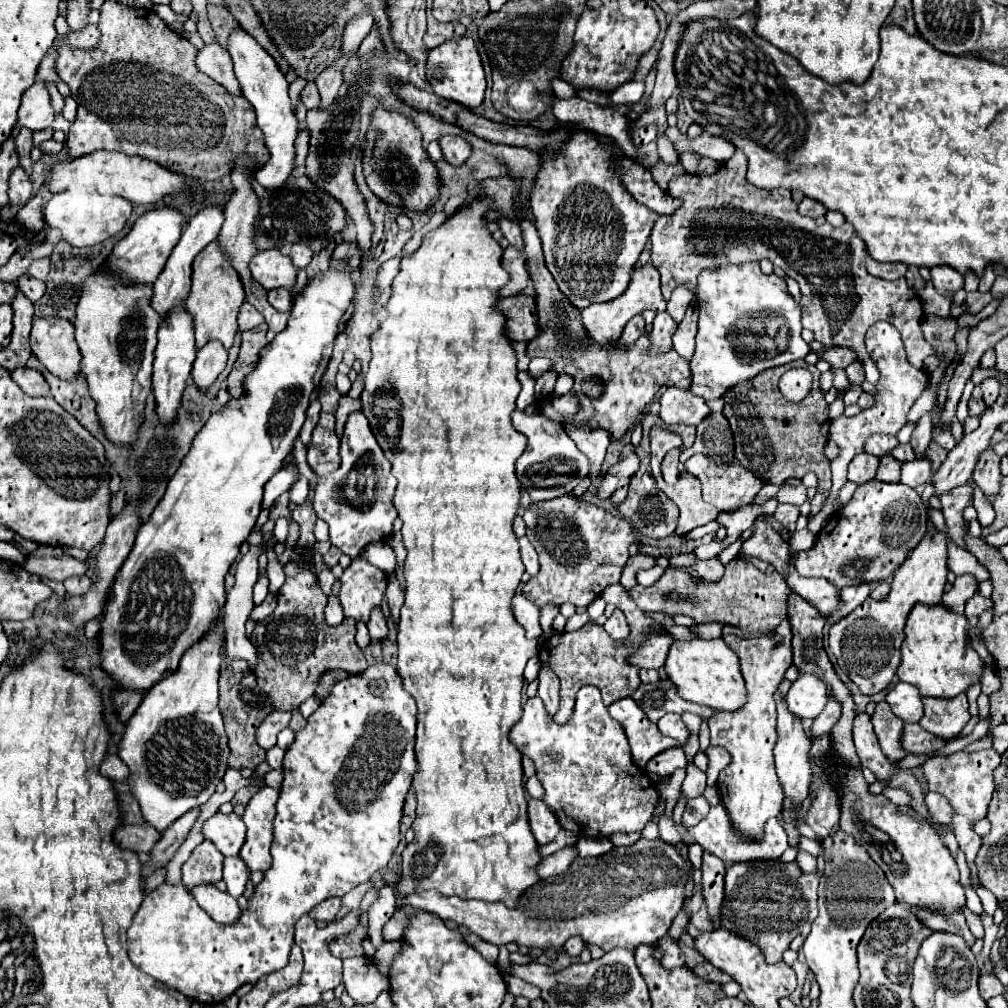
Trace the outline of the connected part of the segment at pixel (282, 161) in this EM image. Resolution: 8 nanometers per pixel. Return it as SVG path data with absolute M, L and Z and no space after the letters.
M234 31L228 39L228 53L234 61L234 73L240 81L242 95L252 103L256 111L256 125L262 129L265 145L269 151L268 163L264 169L258 171L256 179L266 189L274 191L284 185L284 181L292 173L292 165L295 158L294 142L298 137L298 119L292 109L292 101L288 97L288 81L284 73L280 71L274 57L268 55L268 51L256 43L252 35L246 31Z

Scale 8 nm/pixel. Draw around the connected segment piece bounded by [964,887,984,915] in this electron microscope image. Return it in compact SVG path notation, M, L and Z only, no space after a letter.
M964 887L964 893L966 893L966 907L968 907L970 911L974 911L974 913L982 915L982 913L984 913L984 909L982 909L982 903L980 903L980 899L978 899L976 891L974 891L974 889L970 889L970 887Z

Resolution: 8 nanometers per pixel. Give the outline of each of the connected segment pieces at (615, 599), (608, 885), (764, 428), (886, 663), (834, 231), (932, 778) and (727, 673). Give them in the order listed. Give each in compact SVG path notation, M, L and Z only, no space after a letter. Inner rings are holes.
M620 583L606 587L606 591L602 591L601 597L604 598L607 604L613 604L616 608L624 611L624 615L628 617L630 635L626 639L622 639L622 641L616 641L604 631L604 627L590 621L578 631L560 633L558 639L546 639L546 643L542 647L542 653L540 653L540 659L548 661L554 667L554 673L560 679L560 705L558 705L558 711L554 715L556 723L566 723L566 719L570 717L572 707L574 707L576 691L582 685L600 687L606 705L612 705L612 703L620 701L622 697L630 697L640 685L640 677L638 677L640 669L628 661L630 655L634 655L650 639L650 635L664 633L664 627L658 621L654 621L642 609L634 607L632 599L626 595L626 589Z
M640 839L630 847L616 847L610 853L594 859L576 859L566 873L554 875L550 879L542 879L528 887L516 901L516 907L508 909L506 903L484 903L474 899L460 899L460 897L444 897L438 895L438 891L416 891L410 899L406 899L406 905L412 905L416 909L428 911L438 915L440 919L452 919L458 925L466 925L472 933L480 935L484 941L490 941L494 945L506 945L510 941L526 947L538 947L538 949L550 949L558 951L566 939L578 935L586 943L598 945L604 951L610 951L614 947L626 947L634 949L640 943L654 945L658 937L662 937L676 913L680 911L684 903L684 891L688 881L688 865L682 859L680 851L676 851L674 845L664 843L662 839Z
M742 383L722 397L726 401L724 417L730 421L736 445L736 459L740 461L740 465L752 471L758 479L762 479L768 485L780 485L784 479L804 477L808 471L814 471L820 479L820 489L828 493L830 461L824 455L824 447L830 435L830 415L828 415L828 403L820 387L818 391L810 393L812 403L806 399L796 405L788 403L788 409L772 405L772 409L766 407L766 411L756 411L754 395L748 397L748 393L750 391L746 391L746 383Z
M936 527L928 529L922 541L906 551L906 559L896 567L892 575L892 591L882 601L866 601L850 615L840 619L830 629L830 649L844 669L844 673L858 685L864 695L876 695L884 691L900 663L900 643L904 639L904 623L910 607L916 601L934 605L944 595L944 585L948 581L948 533Z
M736 151L732 159L712 175L674 175L668 181L666 193L682 201L678 211L656 219L650 235L650 261L662 277L662 295L666 299L670 299L674 287L680 285L696 293L698 277L704 269L770 259L804 289L804 329L810 329L816 341L828 347L854 349L864 363L868 383L876 385L880 379L876 361L868 355L864 345L864 335L876 321L888 321L900 331L908 361L914 367L924 369L924 359L936 355L920 331L924 311L920 297L914 295L908 281L904 277L886 281L870 275L866 271L866 245L854 235L848 223L840 227L828 223L816 225L814 219L802 217L796 211L790 191L764 191L750 185L746 181L746 155L742 155L742 151ZM716 207L724 211L720 223L714 219Z
M990 747L984 751L976 751L976 753L958 751L952 755L934 755L934 757L928 757L920 765L920 771L926 777L930 791L940 793L952 805L952 823L950 825L960 843L960 851L966 855L966 863L970 869L970 885L974 889L980 887L974 857L982 845L982 837L974 833L974 823L984 819L988 813L988 805L994 795L994 771L996 771L998 763L1000 763L1000 753Z
M722 639L674 641L664 663L664 671L674 683L678 695L686 701L724 711L736 711L746 701L746 687L740 675L738 657Z

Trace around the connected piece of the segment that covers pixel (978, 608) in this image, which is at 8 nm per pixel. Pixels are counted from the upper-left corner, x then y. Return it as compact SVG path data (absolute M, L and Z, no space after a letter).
M976 591L976 595L966 601L964 615L966 615L966 617L980 617L980 615L982 615L984 611L988 611L990 607L992 607L992 597L984 597L980 591Z

